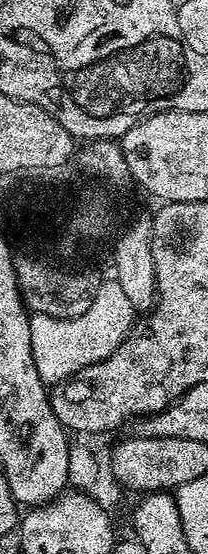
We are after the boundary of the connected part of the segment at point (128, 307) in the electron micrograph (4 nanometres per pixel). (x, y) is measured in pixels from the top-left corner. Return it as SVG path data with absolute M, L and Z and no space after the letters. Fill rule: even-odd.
M115 280L101 281L94 296L94 304L77 318L55 318L45 314L32 314L30 324L30 348L38 376L46 384L66 380L95 362L106 360L110 352L117 350L132 332L134 311L122 284ZM133 317L133 318L132 318Z

